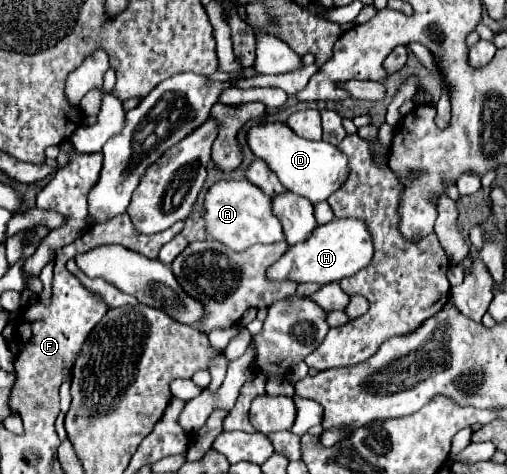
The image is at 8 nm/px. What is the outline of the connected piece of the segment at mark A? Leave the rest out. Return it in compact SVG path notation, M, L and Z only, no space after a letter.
M221 180L205 196L207 234L213 240L229 244L231 250L247 250L253 244L275 244L285 238L279 218L273 214L271 198L255 184L243 180Z

